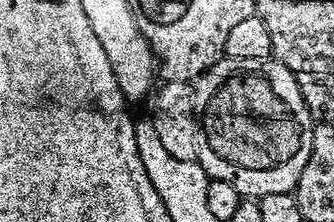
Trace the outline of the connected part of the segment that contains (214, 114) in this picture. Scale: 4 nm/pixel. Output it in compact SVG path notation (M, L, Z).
M223 56L211 69L196 79L193 95L195 96L195 112L197 113L199 130L203 135L203 140L198 141L197 144L197 162L206 170L210 179L227 180L227 184L231 184L231 188L235 188L235 192L239 192L249 200L259 200L263 196L271 196L271 192L292 194L296 191L299 176L303 172L303 168L307 168L307 160L311 156L313 125L311 124L309 109L303 100L303 92L299 92L299 84L295 80L295 76L282 62L277 61L272 56L263 60L235 60Z

